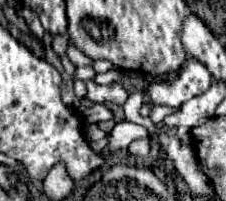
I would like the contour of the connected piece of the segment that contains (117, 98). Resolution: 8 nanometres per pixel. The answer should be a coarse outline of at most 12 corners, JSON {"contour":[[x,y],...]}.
{"contour":[[87,82],[87,98],[123,106],[129,92],[113,82],[97,86]]}

